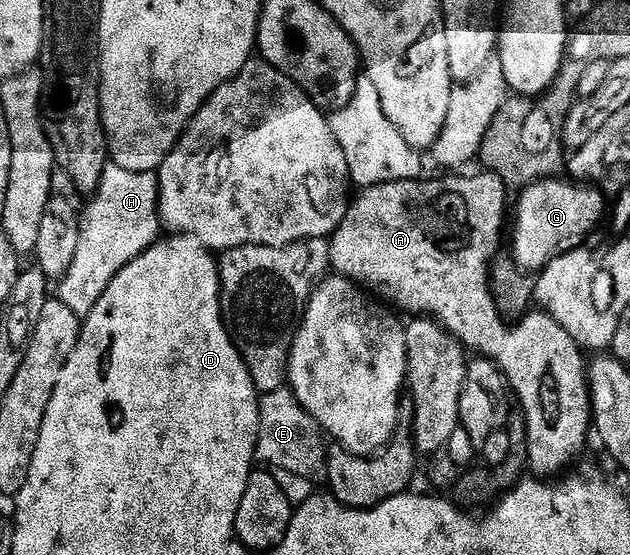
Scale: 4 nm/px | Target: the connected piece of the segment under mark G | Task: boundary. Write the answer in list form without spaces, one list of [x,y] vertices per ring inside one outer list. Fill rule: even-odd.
[[[538,179],[520,193],[522,196],[517,204],[517,229],[513,232],[511,245],[519,266],[534,274],[540,273],[542,268],[546,268],[563,253],[579,247],[584,241],[581,239],[591,235],[596,230],[597,223],[605,216],[606,193],[600,187],[582,186],[568,179],[545,179]]]

